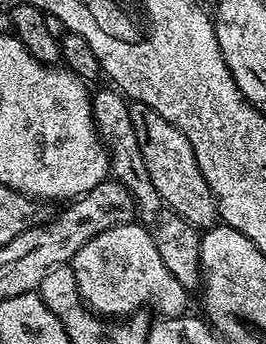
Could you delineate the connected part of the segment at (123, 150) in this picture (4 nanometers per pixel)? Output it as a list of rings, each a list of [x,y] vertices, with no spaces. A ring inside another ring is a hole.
[[[113,88],[110,89],[102,89],[98,93],[96,91],[91,101],[93,103],[94,125],[97,127],[98,137],[110,157],[111,176],[121,182],[134,195],[136,215],[144,225],[153,226],[152,223],[159,221],[161,213],[164,214],[164,223],[158,229],[155,228],[152,231],[153,242],[156,243],[156,249],[159,251],[162,260],[164,260],[164,265],[168,267],[168,271],[171,271],[173,278],[187,289],[187,292],[192,293],[202,283],[201,234],[195,226],[190,225],[182,217],[170,210],[164,211],[162,197],[152,185],[151,176],[148,175],[147,168],[144,165],[139,144],[136,143],[136,133],[132,130],[129,102],[121,92]]]

